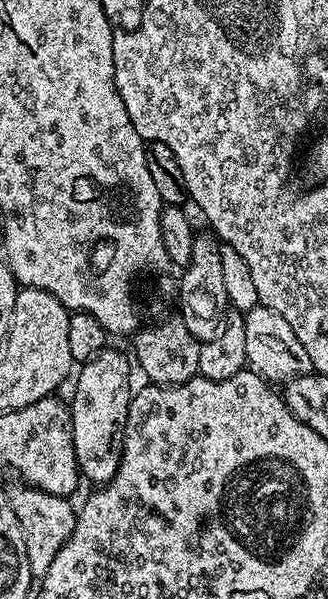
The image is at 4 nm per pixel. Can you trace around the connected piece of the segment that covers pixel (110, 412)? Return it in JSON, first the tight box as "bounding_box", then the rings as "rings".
{"bounding_box":[69,350,133,486],"rings":[[[104,350],[99,353],[98,356],[93,357],[93,359],[86,361],[82,365],[83,368],[74,377],[75,380],[75,393],[72,394],[71,400],[69,399],[69,407],[71,409],[71,441],[75,447],[75,453],[77,454],[77,462],[79,463],[79,471],[81,473],[82,479],[84,481],[92,480],[92,485],[102,486],[108,484],[113,478],[113,474],[117,474],[117,466],[121,462],[121,454],[123,453],[123,431],[125,430],[125,422],[127,421],[127,415],[129,414],[129,406],[131,405],[131,397],[133,395],[133,387],[131,388],[131,368],[132,365],[129,363],[127,365],[127,360],[119,352],[111,352],[112,350]]]}

